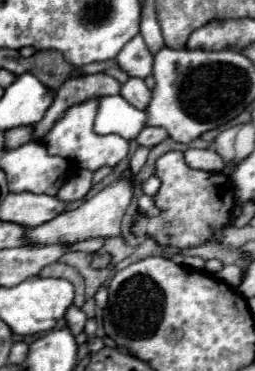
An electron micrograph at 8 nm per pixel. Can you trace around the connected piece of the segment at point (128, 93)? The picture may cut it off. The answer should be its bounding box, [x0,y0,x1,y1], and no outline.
[121,77,151,111]

